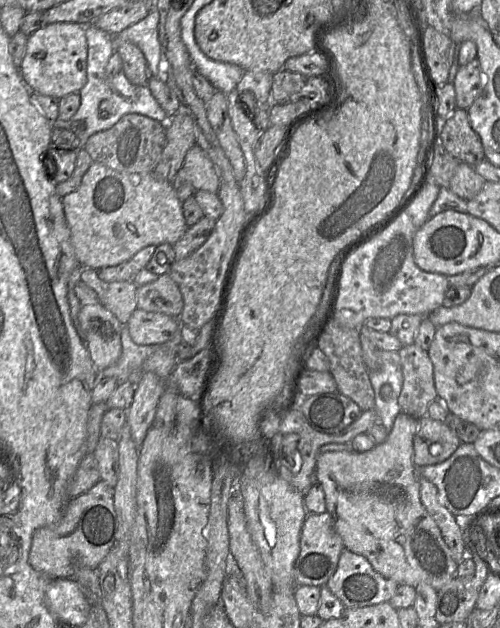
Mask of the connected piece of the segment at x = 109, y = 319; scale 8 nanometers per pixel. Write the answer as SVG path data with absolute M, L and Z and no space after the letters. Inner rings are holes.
M100 302L82 305L78 319L85 334L84 343L100 372L115 364L122 352L121 326L117 317Z

